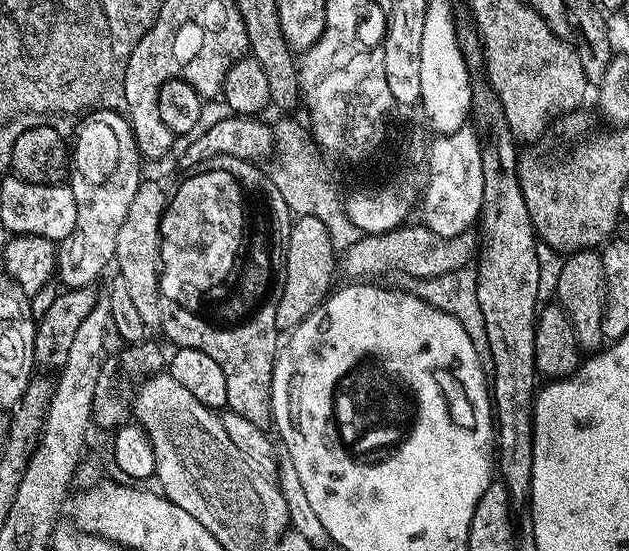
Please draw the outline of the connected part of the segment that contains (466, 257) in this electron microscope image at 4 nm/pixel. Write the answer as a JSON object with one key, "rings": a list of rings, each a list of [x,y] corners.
{"rings":[[[404,225],[380,235],[363,235],[341,255],[341,271],[351,281],[371,281],[375,275],[387,275],[390,271],[400,271],[415,279],[430,281],[445,273],[468,266],[477,255],[477,235],[474,230],[461,233],[457,237],[441,237],[425,225],[411,227]]]}

